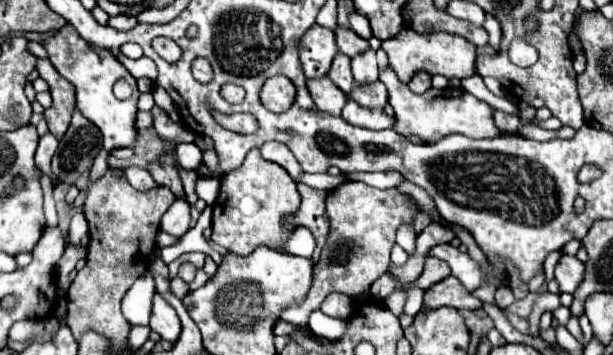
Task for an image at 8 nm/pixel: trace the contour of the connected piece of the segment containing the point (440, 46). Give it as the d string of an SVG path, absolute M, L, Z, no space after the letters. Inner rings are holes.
M404 28L398 36L394 36L390 40L384 40L382 48L388 54L392 70L396 72L396 76L402 82L410 82L412 76L416 72L420 72L420 70L428 72L430 76L442 74L448 80L452 80L452 78L462 80L462 78L468 78L468 76L472 76L476 72L476 64L474 64L474 60L476 60L476 46L472 46L472 42L468 42L462 36L454 36L454 34L448 34L448 32L416 34L414 30Z

